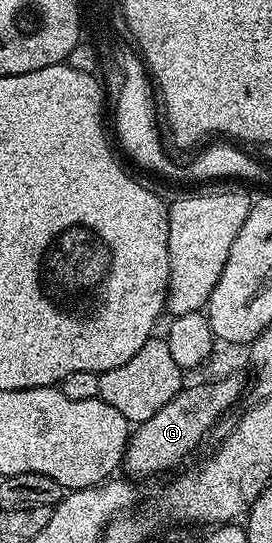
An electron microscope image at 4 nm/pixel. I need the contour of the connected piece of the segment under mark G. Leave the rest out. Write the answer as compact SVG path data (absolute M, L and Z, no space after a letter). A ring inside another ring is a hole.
M233 374L214 378L211 383L182 386L180 393L171 397L171 401L167 401L167 405L163 405L155 417L132 428L129 444L125 447L124 474L129 477L157 475L160 471L179 466L200 445L201 438L236 405L241 390L247 387L246 380L244 383L241 378L240 374Z

